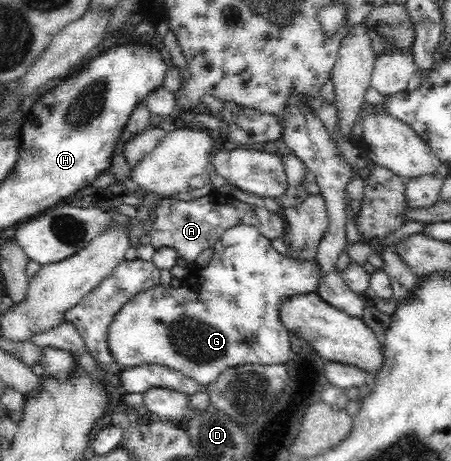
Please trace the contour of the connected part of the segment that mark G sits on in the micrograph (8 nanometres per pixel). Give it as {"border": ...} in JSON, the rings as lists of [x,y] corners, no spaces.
{"border":[[[236,225],[227,229],[220,237],[220,240],[213,246],[213,255],[210,263],[205,269],[191,267],[189,275],[182,280],[182,284],[178,288],[170,287],[166,289],[164,285],[158,285],[150,291],[141,293],[140,296],[134,297],[124,308],[114,317],[110,329],[108,329],[108,344],[112,350],[112,355],[125,368],[140,367],[140,364],[158,364],[171,371],[178,371],[187,377],[190,377],[197,385],[207,387],[228,368],[237,367],[237,365],[254,364],[254,365],[272,365],[286,364],[292,357],[292,345],[290,344],[290,331],[284,326],[281,310],[283,304],[296,297],[296,295],[307,295],[306,293],[314,293],[319,287],[321,277],[321,268],[317,261],[297,261],[289,255],[280,255],[274,250],[271,241],[262,236],[254,226]]]}

